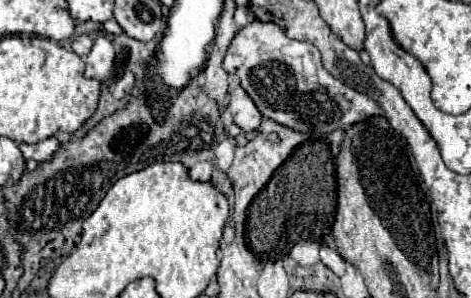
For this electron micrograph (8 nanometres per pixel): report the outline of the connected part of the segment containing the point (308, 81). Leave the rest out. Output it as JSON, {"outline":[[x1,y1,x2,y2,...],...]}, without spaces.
{"outline":[[255,20,239,30,223,66,229,74,239,76,243,90,265,118,307,132,313,138,325,138,337,128,349,128,355,122,381,114,381,108,369,96,345,86,325,70,321,54,313,44,289,38,275,22]]}

